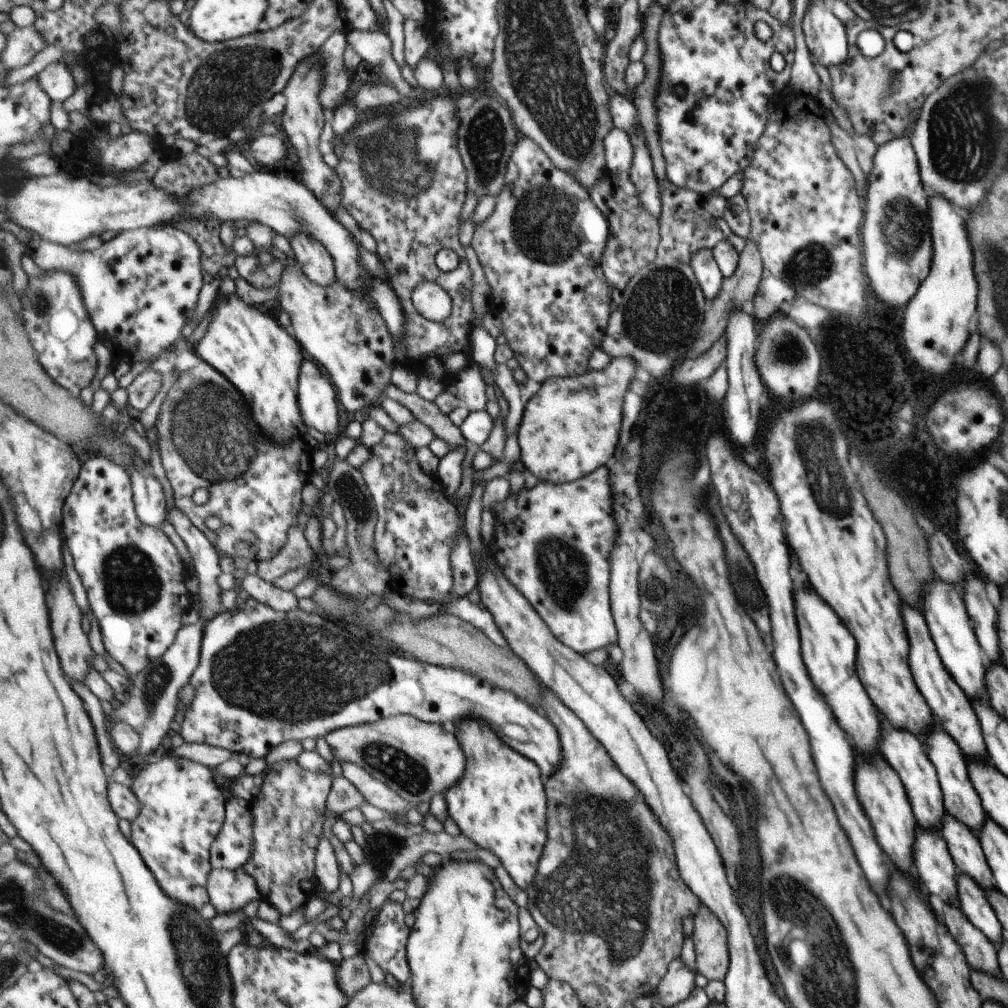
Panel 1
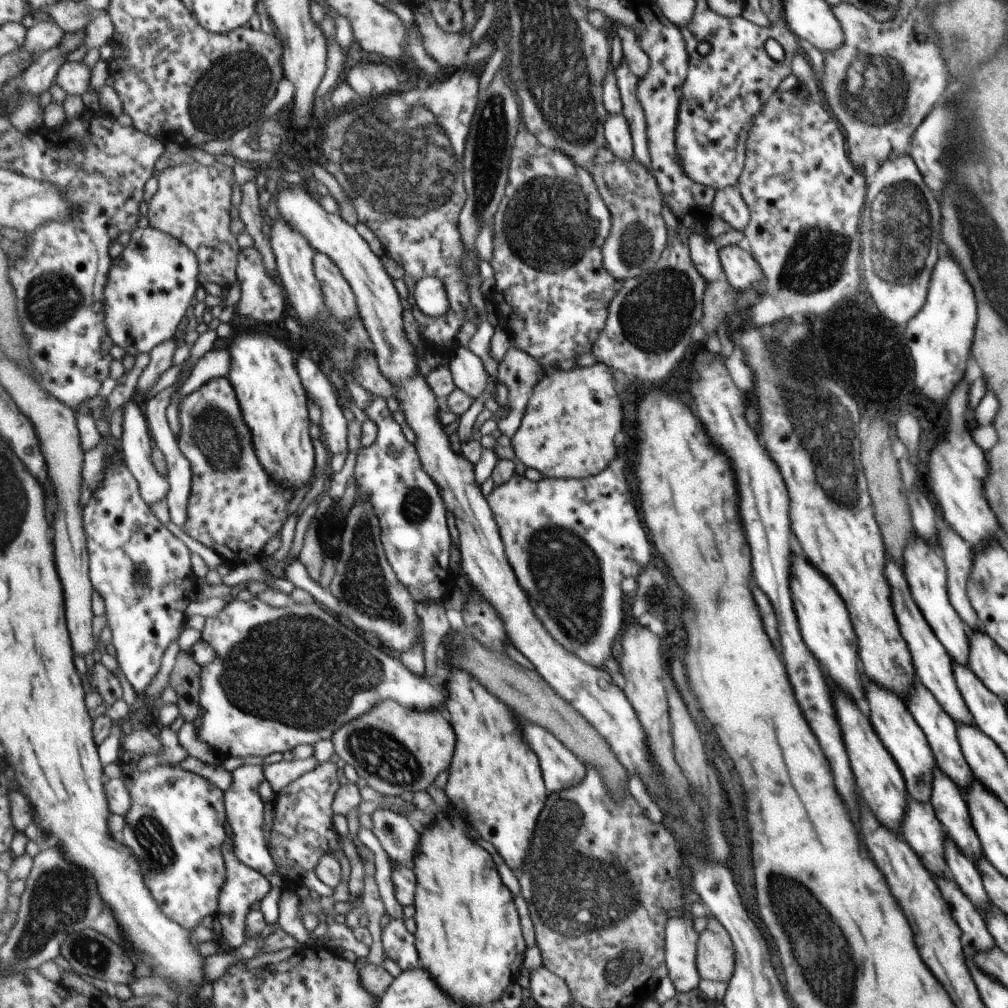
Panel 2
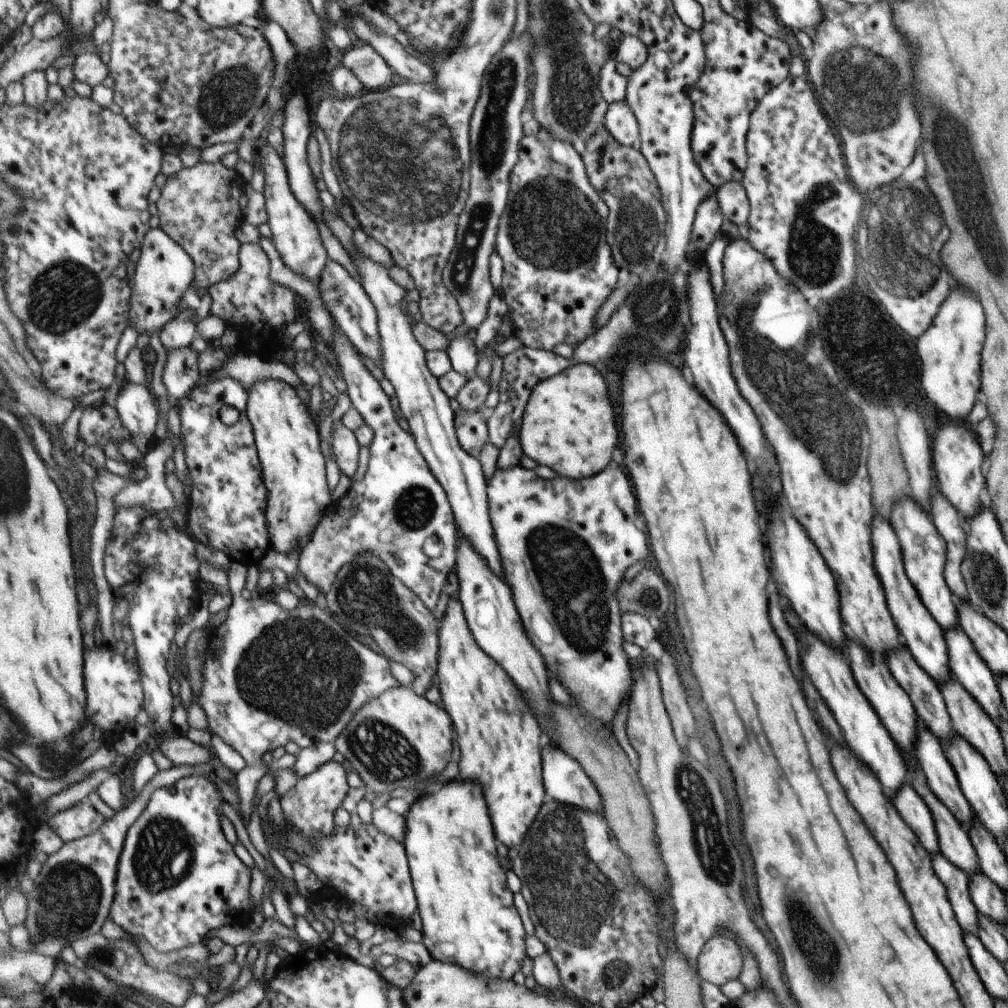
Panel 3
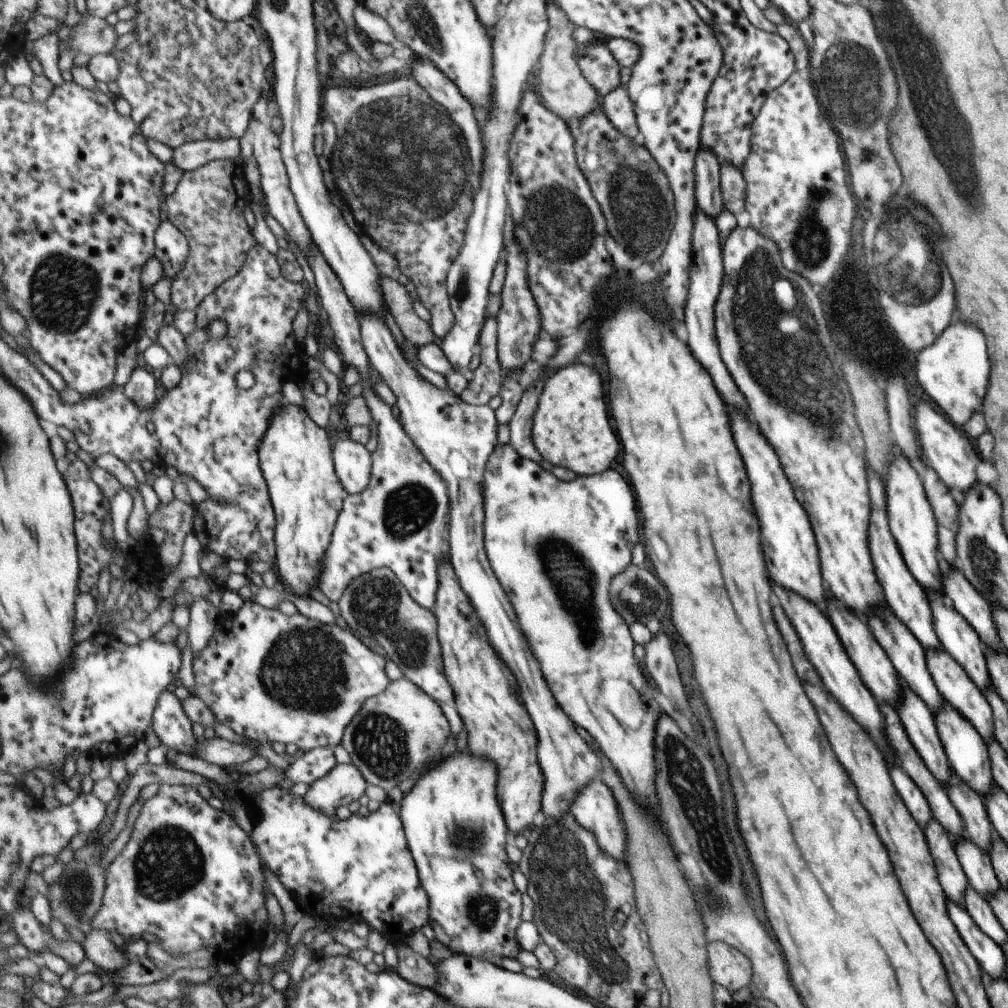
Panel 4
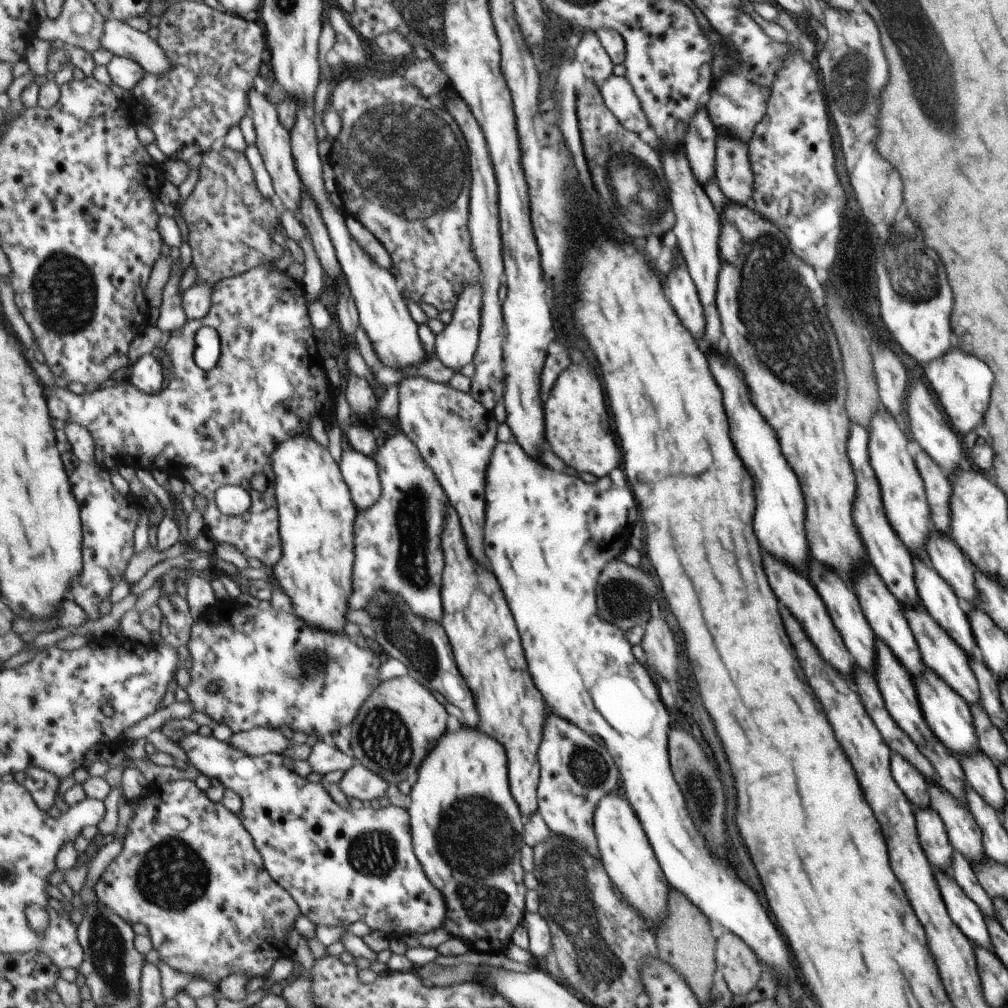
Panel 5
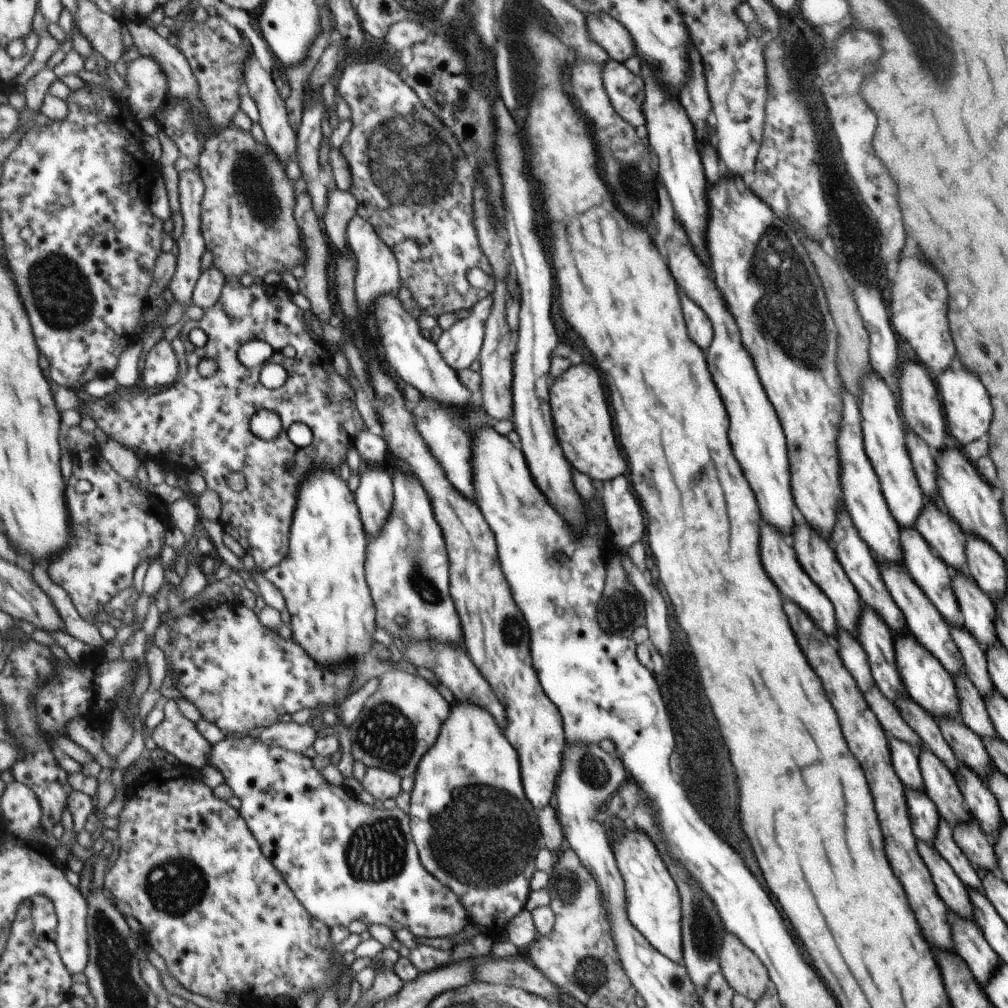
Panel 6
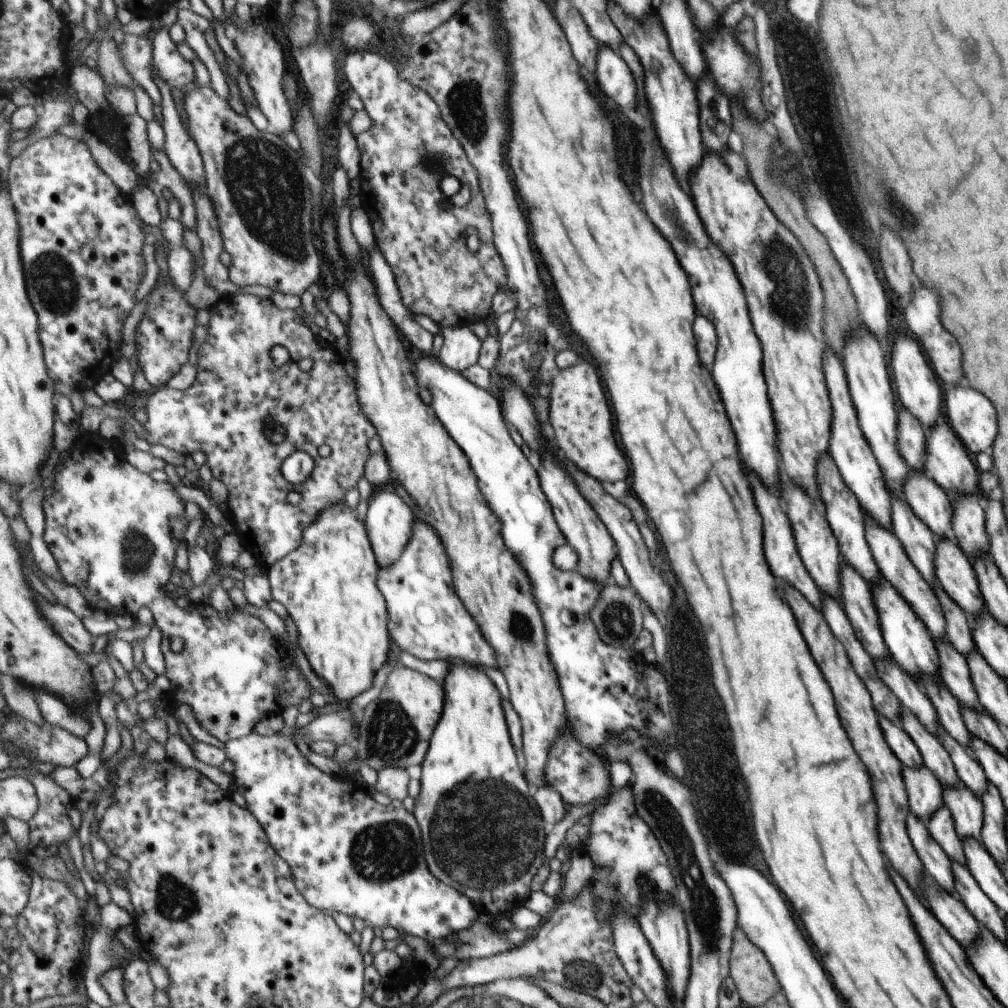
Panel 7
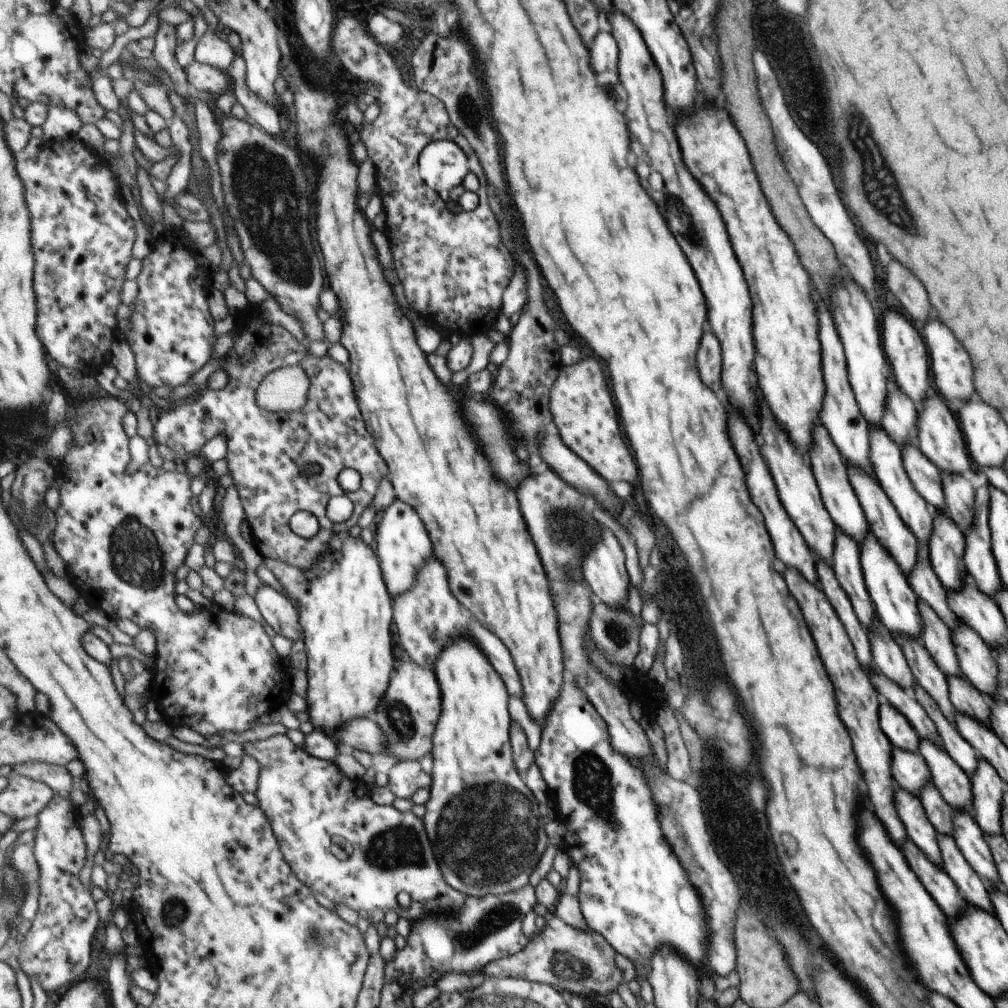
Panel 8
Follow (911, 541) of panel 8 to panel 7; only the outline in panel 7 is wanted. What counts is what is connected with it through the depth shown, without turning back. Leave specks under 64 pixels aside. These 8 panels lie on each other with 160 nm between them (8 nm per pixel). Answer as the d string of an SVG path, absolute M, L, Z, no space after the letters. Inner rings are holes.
M863 512L863 518L866 540L869 542L870 552L877 562L882 576L898 589L898 593L903 597L903 600L907 601L907 604L914 609L914 613L919 617L919 620L922 620L923 624L926 625L926 629L933 639L943 639L944 616L941 607L932 588L921 578L919 571L905 554L901 541L892 533L890 528L883 528L874 517Z

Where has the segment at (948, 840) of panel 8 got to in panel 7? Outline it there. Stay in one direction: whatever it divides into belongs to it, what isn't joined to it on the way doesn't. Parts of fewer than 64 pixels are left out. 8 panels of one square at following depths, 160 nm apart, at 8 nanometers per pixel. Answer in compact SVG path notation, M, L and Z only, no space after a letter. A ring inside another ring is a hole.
M952 862L952 868L957 898L966 905L979 925L987 928L988 931L991 931L991 934L1004 942L1006 939L1005 922L998 905L982 891L981 886L971 876L965 864Z

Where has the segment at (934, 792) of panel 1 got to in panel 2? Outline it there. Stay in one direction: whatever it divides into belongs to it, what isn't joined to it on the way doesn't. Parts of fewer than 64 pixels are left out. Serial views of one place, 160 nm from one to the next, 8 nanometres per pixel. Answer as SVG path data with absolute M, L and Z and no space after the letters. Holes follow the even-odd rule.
M865 676L865 682L863 682L863 688L867 688L865 700L867 700L867 706L869 706L871 724L875 724L875 732L879 732L879 740L883 740L883 744L887 744L887 748L891 748L891 756L895 756L895 764L899 764L899 768L901 768L910 798L924 803L927 802L933 790L933 768L935 768L937 761L934 759L925 733L919 728L914 717L911 716L903 697L873 684L871 680L867 680L867 676Z

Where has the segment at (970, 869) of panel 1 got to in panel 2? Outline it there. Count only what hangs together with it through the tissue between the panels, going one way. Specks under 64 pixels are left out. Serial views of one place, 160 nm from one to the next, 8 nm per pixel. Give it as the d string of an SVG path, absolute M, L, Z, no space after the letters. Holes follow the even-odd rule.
M937 766L933 768L932 788L929 802L934 807L934 812L942 823L942 828L957 848L973 862L981 855L980 842L975 834L964 796L958 786Z

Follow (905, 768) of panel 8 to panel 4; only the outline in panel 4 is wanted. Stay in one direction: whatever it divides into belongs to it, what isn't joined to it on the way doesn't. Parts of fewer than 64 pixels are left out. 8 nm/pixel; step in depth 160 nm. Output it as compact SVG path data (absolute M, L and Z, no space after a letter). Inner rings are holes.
M931 818L924 828L942 888L945 890L947 898L962 905L964 890L968 882L957 860L953 841L934 818Z

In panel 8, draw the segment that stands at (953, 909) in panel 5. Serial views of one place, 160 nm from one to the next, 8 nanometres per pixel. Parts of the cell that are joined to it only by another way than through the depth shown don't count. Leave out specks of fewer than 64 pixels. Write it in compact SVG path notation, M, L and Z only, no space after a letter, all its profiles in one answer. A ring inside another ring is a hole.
M899 787L895 794L895 808L900 820L907 826L907 832L911 832L911 842L917 848L923 848L927 860L941 868L942 858L937 832L925 816L919 797Z

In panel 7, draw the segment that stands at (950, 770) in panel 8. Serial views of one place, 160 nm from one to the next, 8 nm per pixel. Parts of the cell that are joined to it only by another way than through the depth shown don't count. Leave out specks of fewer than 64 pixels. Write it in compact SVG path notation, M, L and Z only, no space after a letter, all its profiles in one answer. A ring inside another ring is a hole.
M963 784L943 787L942 804L949 809L955 832L961 841L973 837L980 842L982 802L979 797L969 792Z

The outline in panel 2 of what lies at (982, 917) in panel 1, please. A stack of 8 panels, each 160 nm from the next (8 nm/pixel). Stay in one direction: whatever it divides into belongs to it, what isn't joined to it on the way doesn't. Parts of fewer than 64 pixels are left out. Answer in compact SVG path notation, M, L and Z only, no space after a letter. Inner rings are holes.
M949 836L945 840L945 859L948 875L976 906L976 909L984 914L989 902L982 885L981 875L977 872L974 862L957 848Z

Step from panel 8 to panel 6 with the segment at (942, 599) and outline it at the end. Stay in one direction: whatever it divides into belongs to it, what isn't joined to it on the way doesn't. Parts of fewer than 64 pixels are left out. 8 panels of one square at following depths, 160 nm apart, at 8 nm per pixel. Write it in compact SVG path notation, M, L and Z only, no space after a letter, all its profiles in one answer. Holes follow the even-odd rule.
M948 626L948 633L962 658L962 670L967 678L973 683L982 698L990 695L993 688L986 669L984 648L963 626Z

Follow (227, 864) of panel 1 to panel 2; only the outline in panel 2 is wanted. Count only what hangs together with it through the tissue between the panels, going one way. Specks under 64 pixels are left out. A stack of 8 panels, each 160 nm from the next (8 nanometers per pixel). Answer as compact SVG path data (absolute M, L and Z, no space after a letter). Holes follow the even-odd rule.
M243 765L231 772L232 785L226 791L226 813L231 826L234 839L231 842L233 850L241 862L258 870L271 882L272 889L261 901L261 909L265 915L265 922L269 927L279 922L279 900L286 890L286 878L281 874L268 844L265 843L263 822L265 822L265 801L260 793L260 784L265 780L264 768L261 765Z

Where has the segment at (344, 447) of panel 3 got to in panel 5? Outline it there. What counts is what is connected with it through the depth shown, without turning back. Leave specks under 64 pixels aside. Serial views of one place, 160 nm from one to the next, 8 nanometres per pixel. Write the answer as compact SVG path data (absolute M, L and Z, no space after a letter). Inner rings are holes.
M352 447L344 451L339 464L358 510L369 510L383 492L378 461Z

